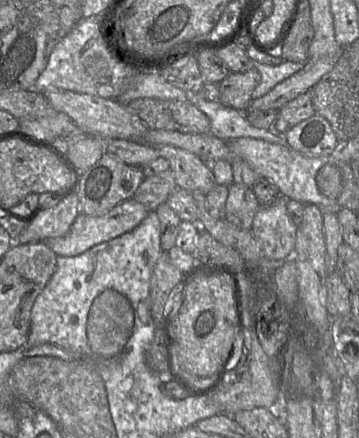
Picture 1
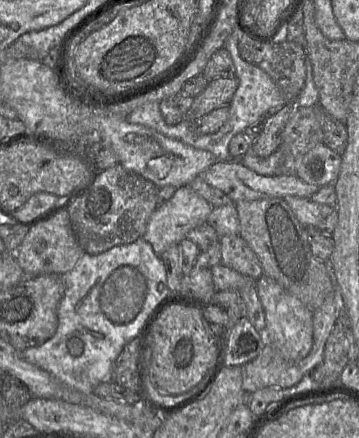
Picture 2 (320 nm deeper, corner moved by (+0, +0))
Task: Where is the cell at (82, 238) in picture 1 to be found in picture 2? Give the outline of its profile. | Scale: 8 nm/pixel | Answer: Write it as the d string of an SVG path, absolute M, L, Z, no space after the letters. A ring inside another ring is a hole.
M189 186L177 188L173 197L153 212L142 239L149 242L154 252L161 256L170 246L179 245L186 239L191 230L206 223L213 208Z

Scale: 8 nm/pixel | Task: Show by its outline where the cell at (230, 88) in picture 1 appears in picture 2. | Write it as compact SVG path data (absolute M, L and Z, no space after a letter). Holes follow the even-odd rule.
M216 78L208 82L206 88L196 97L184 115L185 120L196 121L212 110L229 105L239 81L233 78Z

